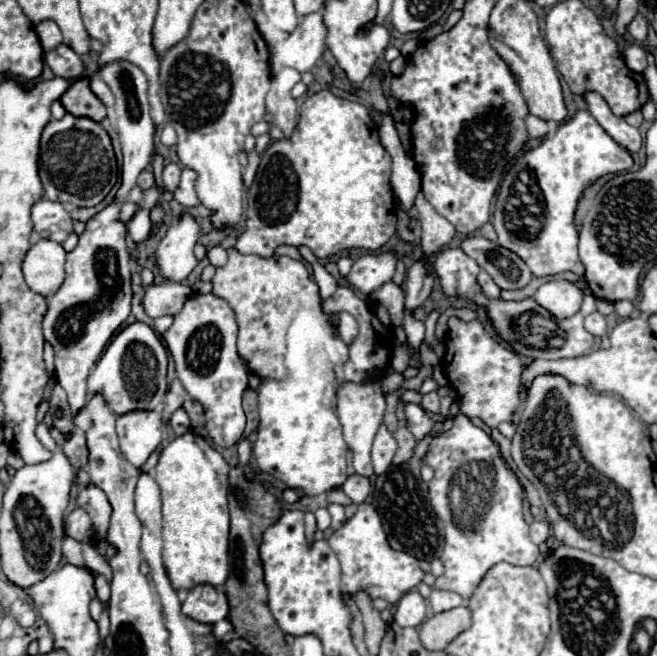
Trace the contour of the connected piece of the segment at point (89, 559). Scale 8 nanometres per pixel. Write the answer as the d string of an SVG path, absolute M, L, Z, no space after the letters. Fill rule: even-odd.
M82 542L82 556L84 556L84 562L90 570L106 576L110 582L112 582L112 570L110 570L110 564L106 560L100 558L100 554L96 552L96 548L88 542Z

